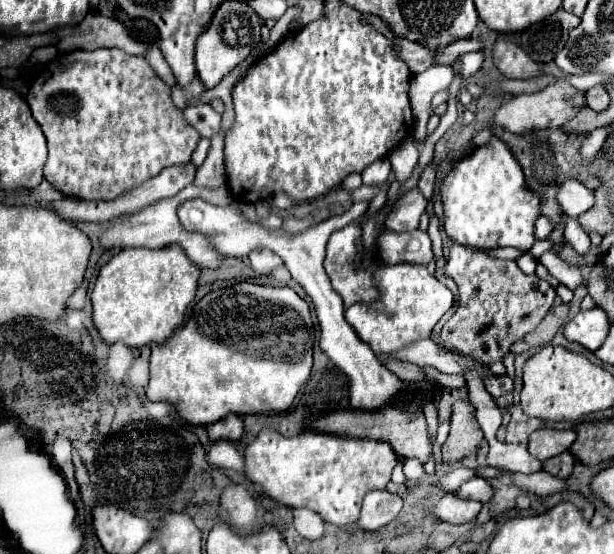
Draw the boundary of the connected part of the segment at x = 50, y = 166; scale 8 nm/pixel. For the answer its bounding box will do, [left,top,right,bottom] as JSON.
[27,49,201,201]

